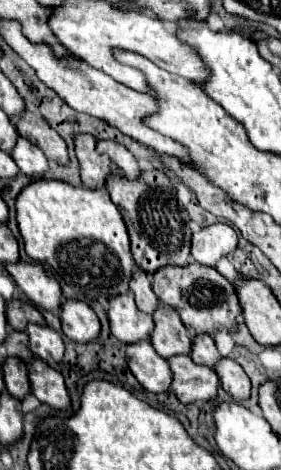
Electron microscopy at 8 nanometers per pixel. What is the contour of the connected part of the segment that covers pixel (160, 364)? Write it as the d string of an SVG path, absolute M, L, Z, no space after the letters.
M150 342L128 346L128 366L144 390L152 394L168 392L172 384L172 370L162 356L156 354Z

